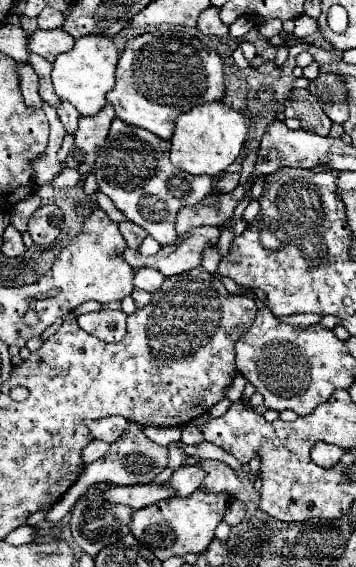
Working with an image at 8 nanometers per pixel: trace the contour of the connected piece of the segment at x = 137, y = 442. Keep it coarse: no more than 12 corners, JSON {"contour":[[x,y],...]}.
{"contour":[[130,423],[132,437],[86,465],[80,479],[46,513],[54,525],[96,481],[152,483],[168,467],[168,447]]}

